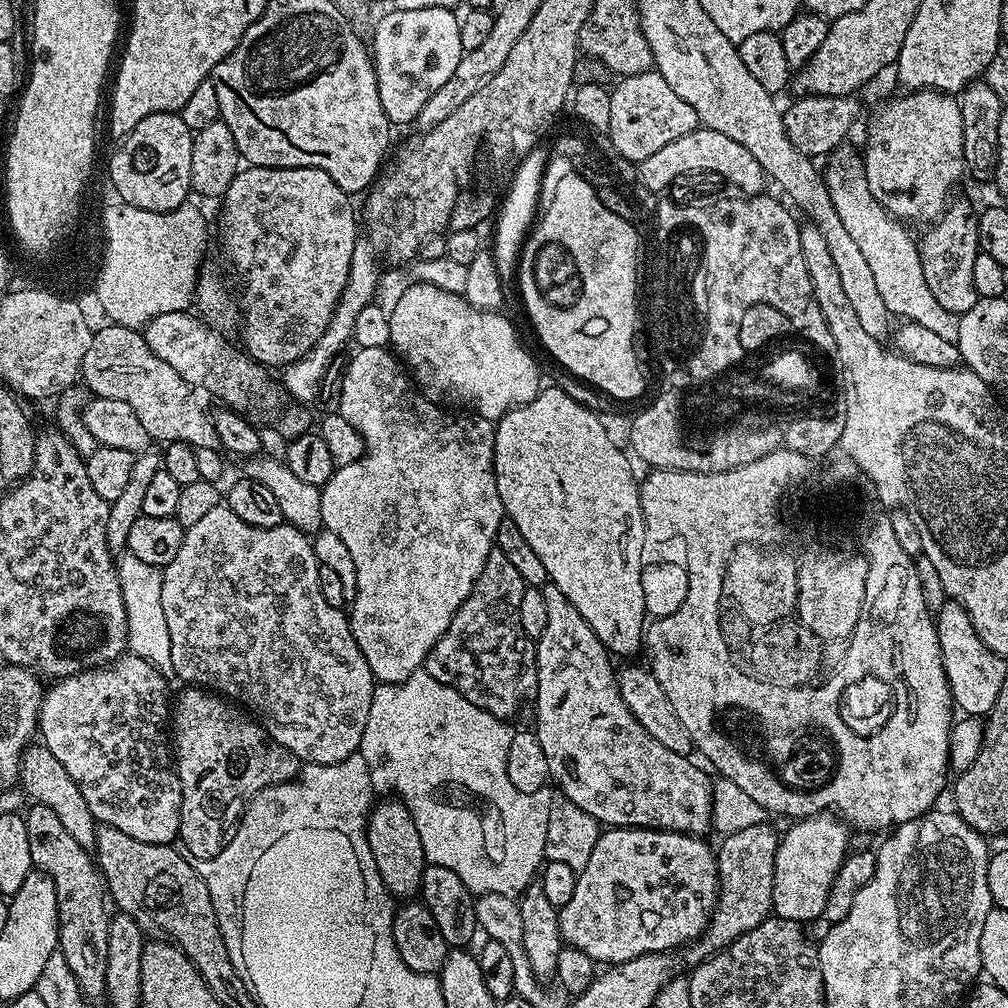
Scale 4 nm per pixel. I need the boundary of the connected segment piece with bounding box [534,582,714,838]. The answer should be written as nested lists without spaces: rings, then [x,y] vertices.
[[[549,582],[543,585],[542,591],[546,598],[547,621],[546,630],[542,630],[539,640],[536,641],[536,690],[534,693],[534,701],[536,700],[536,726],[534,726],[534,733],[535,741],[541,744],[542,754],[545,755],[551,783],[570,802],[580,806],[586,814],[599,821],[601,825],[613,828],[657,828],[663,832],[685,832],[688,836],[707,837],[709,835],[707,832],[711,833],[713,831],[713,777],[707,771],[704,773],[692,761],[692,758],[678,754],[674,750],[666,750],[666,746],[662,746],[662,742],[657,742],[652,735],[646,734],[646,730],[642,730],[642,722],[638,722],[638,718],[634,718],[634,714],[630,714],[630,710],[622,702],[622,694],[618,690],[618,682],[616,681],[617,669],[615,667],[612,668],[613,657],[608,649],[605,648],[604,643],[598,638],[598,634],[594,634],[594,630],[590,630],[586,618],[582,618],[582,614],[578,614],[578,610],[574,610],[570,598],[566,598],[566,594],[562,594],[562,590],[558,590],[558,586],[554,586]]]

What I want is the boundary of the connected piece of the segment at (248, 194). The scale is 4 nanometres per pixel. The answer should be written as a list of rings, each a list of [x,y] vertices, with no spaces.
[[[251,166],[241,167],[237,172],[234,182],[230,182],[228,189],[224,191],[222,203],[224,203],[224,229],[220,236],[224,239],[224,252],[228,255],[228,260],[232,263],[232,268],[236,271],[236,276],[240,279],[240,288],[244,293],[238,296],[238,308],[242,313],[242,328],[244,324],[244,341],[242,347],[252,359],[258,361],[261,366],[269,369],[283,370],[298,358],[302,358],[326,334],[326,326],[330,326],[330,318],[340,301],[342,290],[346,286],[346,278],[350,274],[350,262],[354,254],[354,246],[358,242],[356,236],[356,224],[358,228],[358,212],[352,209],[353,197],[347,192],[343,192],[326,174],[326,170],[317,168],[253,168]]]

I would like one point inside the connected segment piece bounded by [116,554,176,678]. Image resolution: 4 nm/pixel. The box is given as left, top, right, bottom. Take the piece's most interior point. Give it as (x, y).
(141, 583)

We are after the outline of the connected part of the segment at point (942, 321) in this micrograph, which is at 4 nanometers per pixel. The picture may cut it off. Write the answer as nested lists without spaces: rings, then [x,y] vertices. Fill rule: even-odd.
[[[851,143],[840,144],[826,157],[828,168],[823,169],[824,181],[830,190],[830,198],[834,202],[834,210],[838,210],[838,218],[849,232],[850,238],[858,242],[882,298],[886,301],[886,310],[896,318],[913,320],[918,326],[926,326],[926,330],[934,330],[946,342],[956,342],[958,326],[957,313],[946,310],[946,306],[938,303],[938,298],[930,294],[930,286],[926,286],[926,274],[922,274],[920,249],[917,241],[907,232],[901,221],[891,216],[884,207],[870,194],[870,186],[864,177],[864,165],[861,157],[851,148]]]

